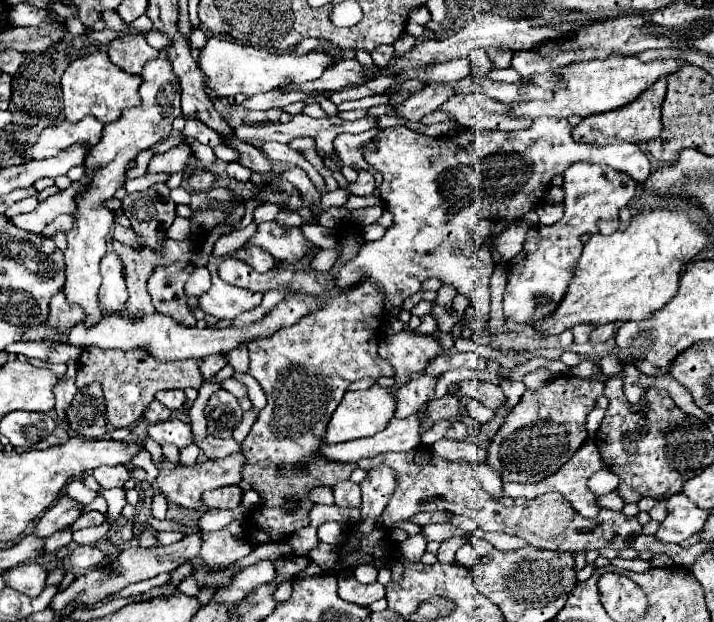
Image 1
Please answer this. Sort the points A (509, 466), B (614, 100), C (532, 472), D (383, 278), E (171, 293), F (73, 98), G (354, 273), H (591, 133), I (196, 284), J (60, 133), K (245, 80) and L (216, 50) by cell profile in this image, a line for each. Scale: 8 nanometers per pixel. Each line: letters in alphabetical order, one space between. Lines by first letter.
A C
B
D G
E
F
H
I
J
K L

